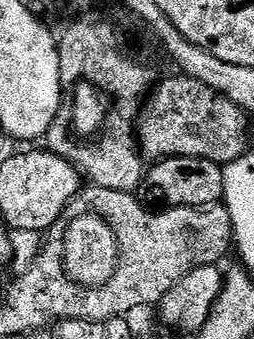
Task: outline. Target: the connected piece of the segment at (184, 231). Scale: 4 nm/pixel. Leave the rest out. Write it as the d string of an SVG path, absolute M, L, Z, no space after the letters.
M96 187L92 192L94 193L87 196L88 204L108 223L110 229L120 231L120 247L124 247L124 263L120 263L120 275L110 277L110 281L98 289L100 299L90 300L88 308L82 311L83 318L95 323L128 317L131 311L136 311L139 307L148 307L151 303L152 306L158 305L164 300L165 293L178 281L182 281L182 277L199 267L219 264L219 259L233 246L230 213L223 202L197 207L170 207L153 213L135 194L100 187Z

